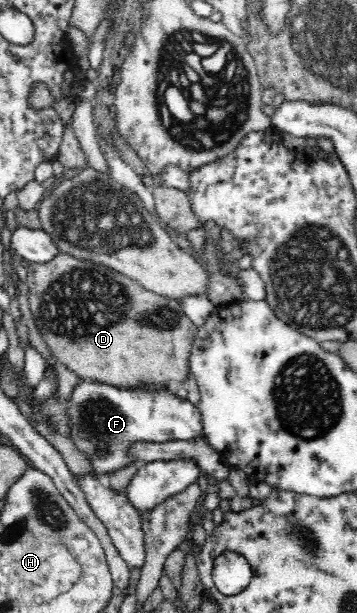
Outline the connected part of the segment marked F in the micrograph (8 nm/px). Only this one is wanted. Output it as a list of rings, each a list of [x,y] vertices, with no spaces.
[[[80,378],[79,387],[68,399],[68,403],[70,403],[68,415],[70,415],[70,425],[72,425],[72,436],[70,438],[74,440],[84,454],[88,455],[94,466],[94,474],[102,480],[106,480],[110,472],[134,464],[126,454],[128,445],[132,441],[155,443],[179,440],[192,441],[203,430],[201,412],[198,407],[192,405],[188,400],[181,401],[168,390],[164,390],[164,392],[138,390],[138,392],[135,392],[133,387],[114,388],[109,384],[98,384],[93,380]]]

